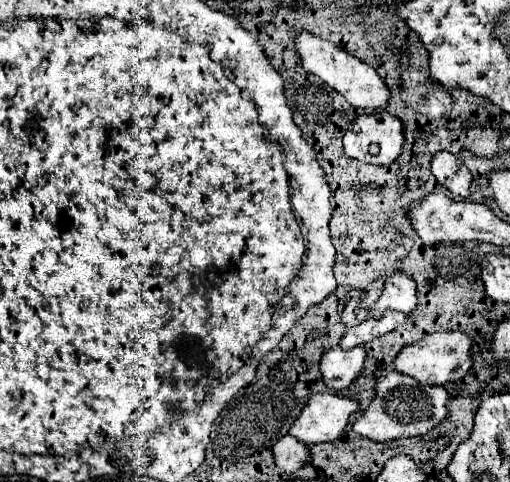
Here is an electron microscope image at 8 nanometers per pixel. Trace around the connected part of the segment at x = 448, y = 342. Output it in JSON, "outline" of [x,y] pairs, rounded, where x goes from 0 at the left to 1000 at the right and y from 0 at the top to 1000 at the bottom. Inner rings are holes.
{"outline":[[[902,689],[839,693],[827,705],[796,714],[784,726],[784,734],[776,739],[776,747],[769,751],[769,768],[784,772],[784,776],[800,776],[800,780],[824,788],[824,797],[839,797],[839,801],[890,793],[890,788],[910,784],[925,759],[922,722],[925,722],[925,705]]]}

